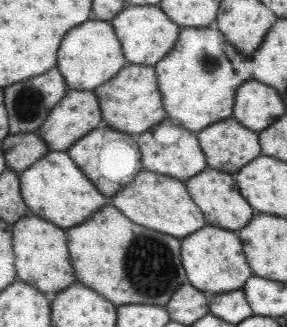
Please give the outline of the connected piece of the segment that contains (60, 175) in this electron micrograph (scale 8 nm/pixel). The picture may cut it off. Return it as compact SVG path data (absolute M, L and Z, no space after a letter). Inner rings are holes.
M48 150L45 156L37 159L18 175L20 196L27 206L28 214L52 222L62 229L81 224L90 217L90 214L108 204L107 198L95 189L65 151Z

